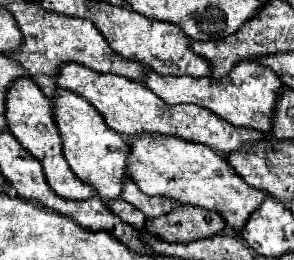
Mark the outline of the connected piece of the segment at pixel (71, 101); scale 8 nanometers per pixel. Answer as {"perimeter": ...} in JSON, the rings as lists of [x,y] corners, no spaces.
{"perimeter":[[[57,90],[53,96],[53,116],[55,124],[59,128],[59,136],[63,142],[63,156],[75,176],[83,180],[85,184],[93,186],[97,196],[101,200],[113,200],[121,196],[123,190],[123,176],[129,156],[129,144],[127,140],[113,132],[103,116],[81,96],[69,92],[69,90]]]}

